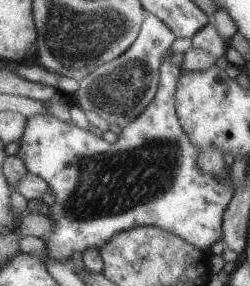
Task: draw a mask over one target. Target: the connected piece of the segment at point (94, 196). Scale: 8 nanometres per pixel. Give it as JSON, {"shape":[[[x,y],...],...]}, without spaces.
{"shape":[[[168,48],[159,65],[159,84],[154,97],[147,103],[134,121],[121,128],[114,143],[108,143],[88,130],[76,127],[72,122],[64,122],[50,114],[28,116],[18,141],[17,156],[30,174],[43,179],[54,194],[54,204],[49,206],[55,226],[42,239],[47,254],[55,260],[69,264],[72,251],[98,248],[120,230],[136,226],[156,226],[168,233],[180,236],[196,249],[208,252],[210,246],[221,239],[221,223],[227,203],[232,199],[234,185],[220,183],[196,167],[195,158],[199,149],[195,148],[180,127],[175,112],[175,89],[180,67],[174,65]]]}

